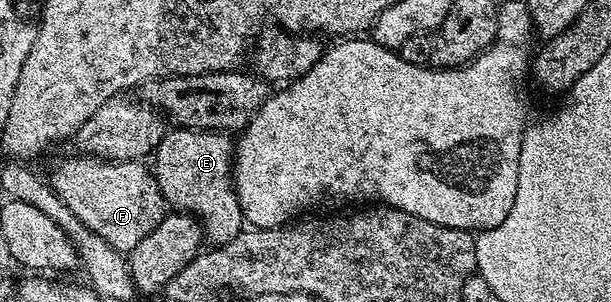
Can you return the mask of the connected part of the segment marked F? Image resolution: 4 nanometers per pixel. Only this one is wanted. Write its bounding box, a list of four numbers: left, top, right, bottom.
[49,153,165,253]

